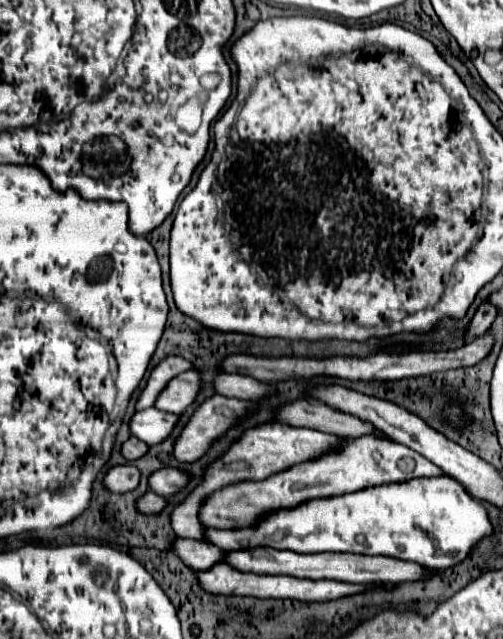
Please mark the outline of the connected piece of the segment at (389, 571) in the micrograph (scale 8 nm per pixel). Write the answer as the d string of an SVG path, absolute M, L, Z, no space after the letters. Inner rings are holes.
M249 548L249 550L235 550L225 554L225 564L253 574L285 574L293 578L309 578L309 580L339 580L351 584L367 584L367 582L385 582L397 584L405 580L419 580L425 576L425 568L413 566L413 562L397 562L395 558L369 558L361 554L335 554L335 552L321 552L321 554L297 554L289 550L275 550L275 548Z

